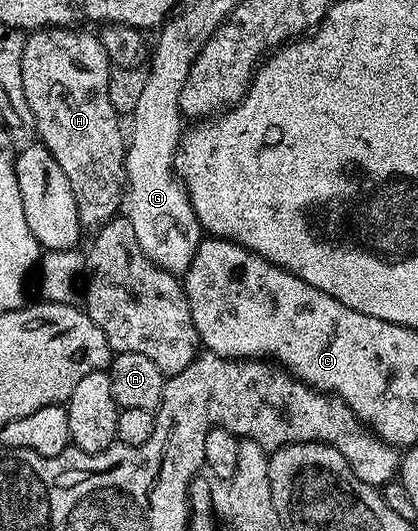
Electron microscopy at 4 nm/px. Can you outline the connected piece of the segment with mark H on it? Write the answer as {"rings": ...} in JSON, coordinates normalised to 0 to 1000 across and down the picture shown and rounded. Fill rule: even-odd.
{"rings":[[[115,51],[110,55],[98,55],[84,60],[77,60],[72,68],[67,68],[57,81],[57,102],[50,109],[50,139],[53,139],[53,162],[60,168],[60,185],[62,192],[69,198],[69,203],[79,217],[84,218],[79,230],[79,243],[86,243],[93,249],[91,264],[98,271],[117,282],[117,286],[127,292],[127,299],[136,299],[136,307],[146,307],[146,322],[156,322],[156,330],[165,330],[165,345],[175,352],[175,367],[184,375],[184,390],[189,392],[189,418],[203,427],[218,427],[218,424],[227,424],[225,427],[244,427],[256,422],[258,416],[266,414],[268,409],[278,407],[287,399],[289,380],[299,371],[299,358],[304,352],[304,324],[299,322],[299,315],[294,313],[294,290],[299,286],[299,243],[285,237],[285,228],[289,228],[287,215],[275,211],[275,203],[270,202],[270,194],[261,194],[261,149],[266,147],[266,132],[270,128],[263,111],[254,104],[251,89],[244,87],[239,72],[230,68],[227,62],[189,62],[199,58],[182,58],[170,51]]]}

